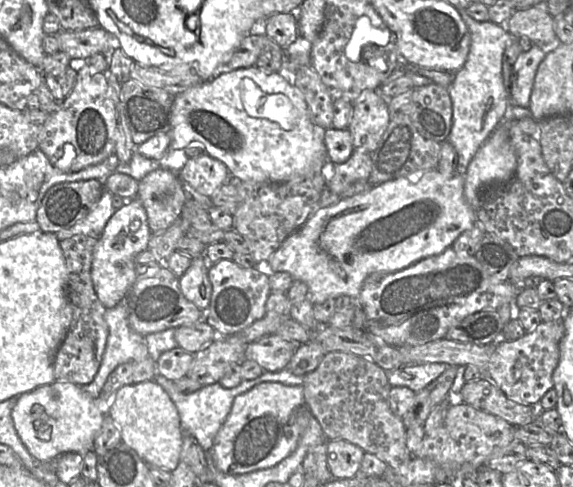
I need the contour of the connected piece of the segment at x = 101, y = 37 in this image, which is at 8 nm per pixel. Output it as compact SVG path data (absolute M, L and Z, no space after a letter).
M101 26L81 31L61 30L58 40L60 51L65 52L72 62L82 63L96 53L103 53L107 57L108 68L111 53L120 46L117 37Z

